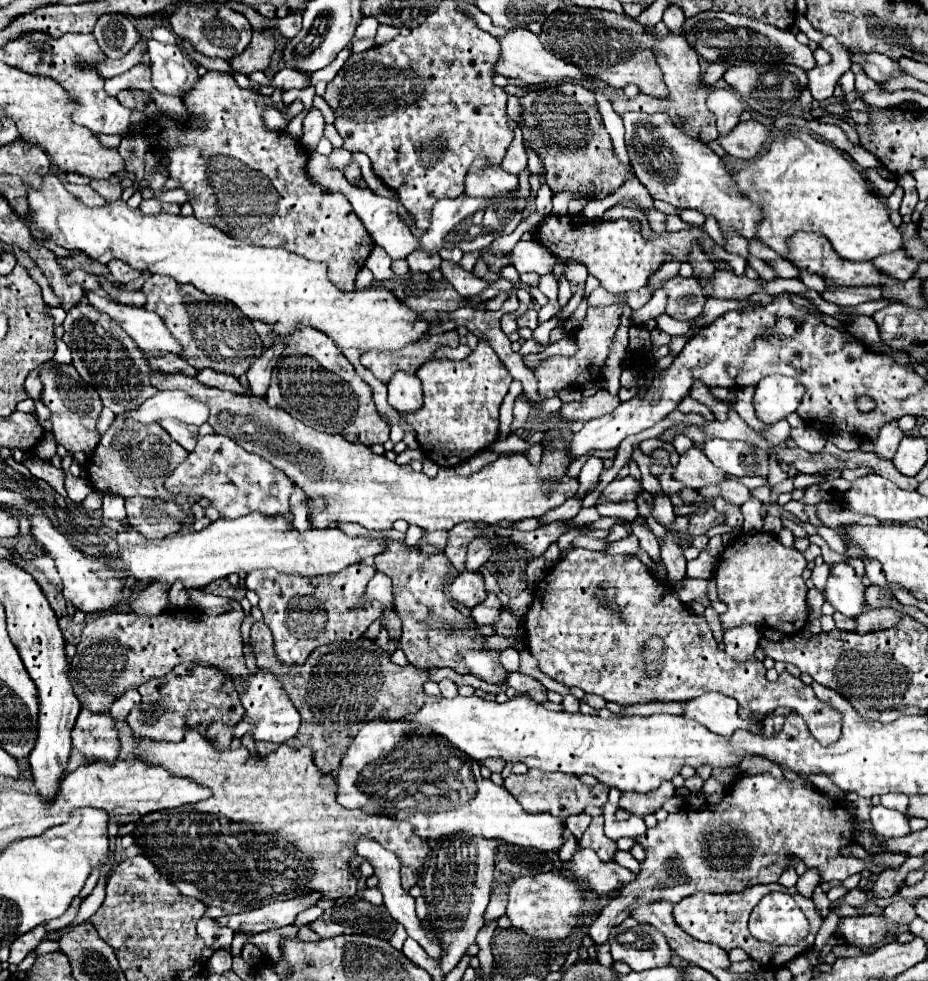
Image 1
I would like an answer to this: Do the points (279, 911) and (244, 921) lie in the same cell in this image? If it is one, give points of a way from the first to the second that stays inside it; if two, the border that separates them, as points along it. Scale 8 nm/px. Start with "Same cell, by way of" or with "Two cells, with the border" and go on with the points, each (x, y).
Same cell, by way of (261, 915)

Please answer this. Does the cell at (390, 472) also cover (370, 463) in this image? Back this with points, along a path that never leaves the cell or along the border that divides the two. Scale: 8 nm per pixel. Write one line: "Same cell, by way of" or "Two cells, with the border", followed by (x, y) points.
Same cell, by way of (380, 466)

